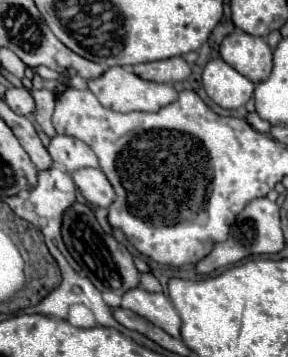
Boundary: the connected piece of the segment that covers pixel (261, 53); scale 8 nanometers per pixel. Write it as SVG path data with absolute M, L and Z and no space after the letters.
M234 31L232 35L228 35L222 41L220 57L228 65L232 65L238 73L248 77L252 83L260 83L260 81L264 81L272 73L272 49L268 47L268 43L262 37L252 37L248 33L244 33L244 31Z

